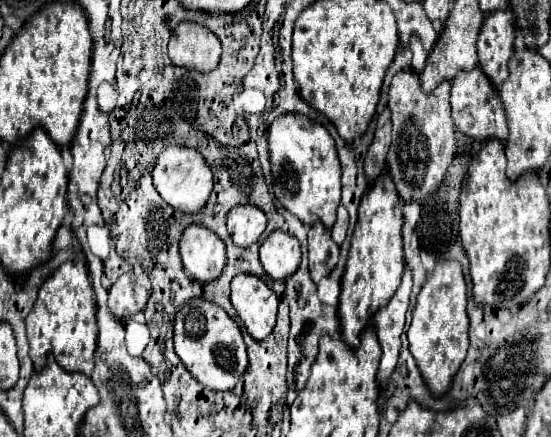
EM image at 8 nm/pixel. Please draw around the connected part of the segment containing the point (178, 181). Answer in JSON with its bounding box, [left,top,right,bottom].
[152,145,214,215]

